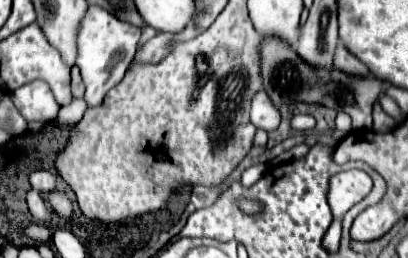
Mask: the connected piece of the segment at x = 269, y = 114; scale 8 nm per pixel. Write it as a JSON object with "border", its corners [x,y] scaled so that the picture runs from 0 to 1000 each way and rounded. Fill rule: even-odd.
{"border":[[[632,353],[623,368],[618,422],[613,422],[613,461],[632,500],[647,500],[647,508],[681,500],[686,430],[676,422],[676,407],[667,407],[667,391],[657,391],[657,368],[647,353]]]}

